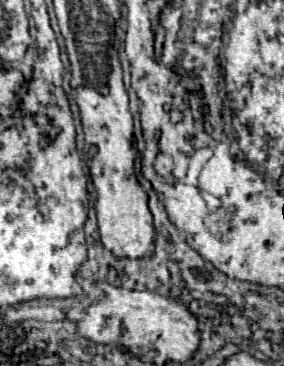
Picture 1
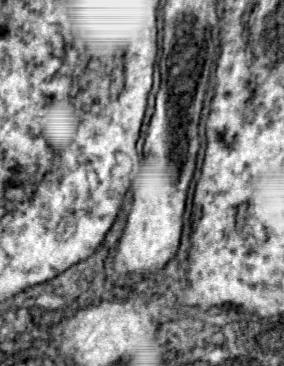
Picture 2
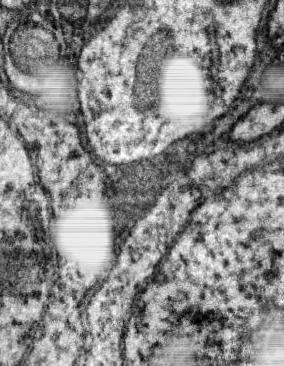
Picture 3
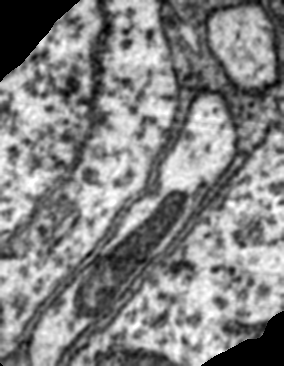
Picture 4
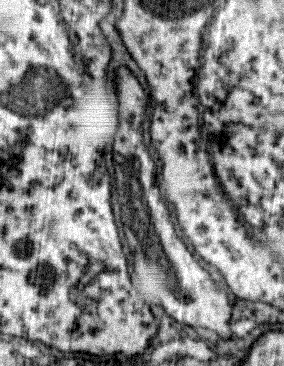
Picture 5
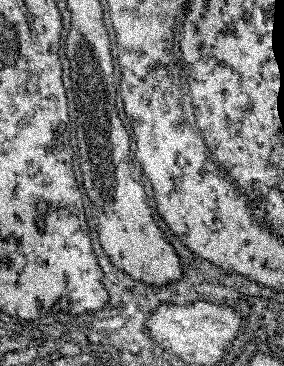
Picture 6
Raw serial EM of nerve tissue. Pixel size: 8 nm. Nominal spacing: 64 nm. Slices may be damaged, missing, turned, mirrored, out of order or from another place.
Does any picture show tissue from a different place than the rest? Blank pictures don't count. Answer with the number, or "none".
3

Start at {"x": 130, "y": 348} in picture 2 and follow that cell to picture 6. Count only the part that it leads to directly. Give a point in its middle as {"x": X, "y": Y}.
{"x": 199, "y": 333}

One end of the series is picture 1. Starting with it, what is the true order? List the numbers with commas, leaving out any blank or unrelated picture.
1, 2, 4, 6, 5

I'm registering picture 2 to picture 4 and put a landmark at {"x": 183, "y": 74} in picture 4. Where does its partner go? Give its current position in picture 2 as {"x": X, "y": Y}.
{"x": 79, "y": 272}

